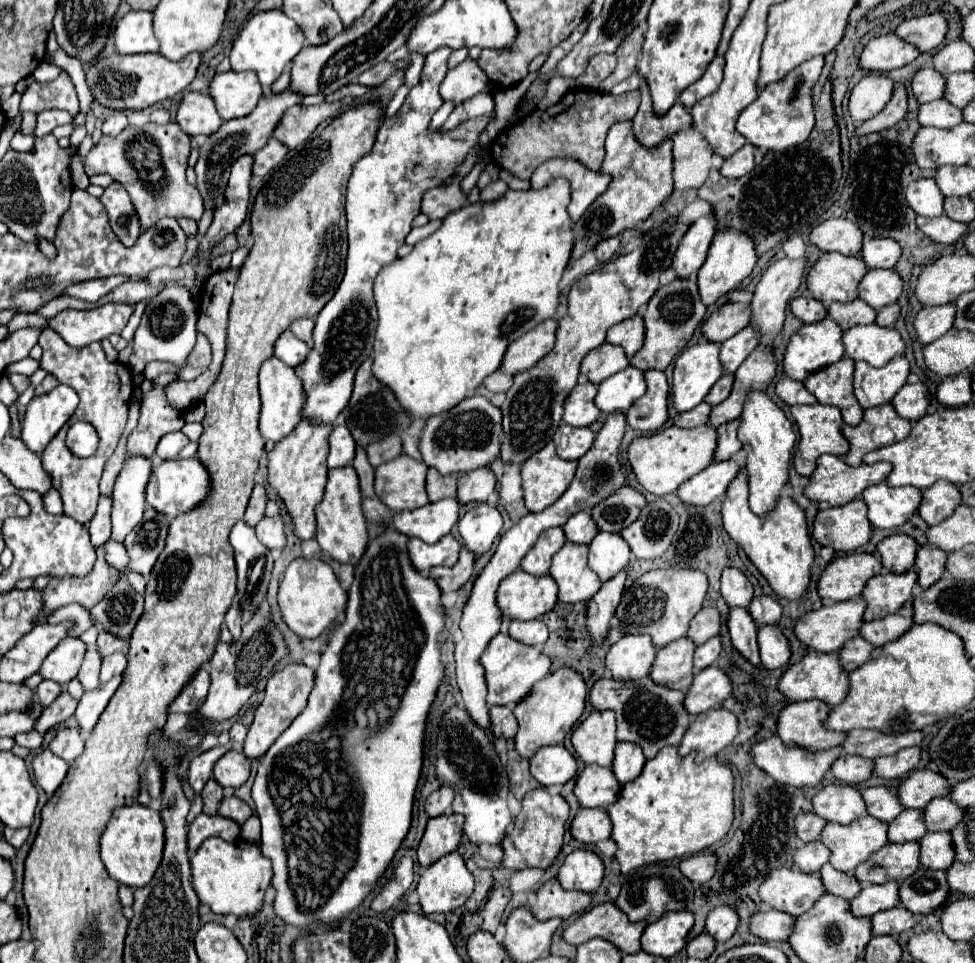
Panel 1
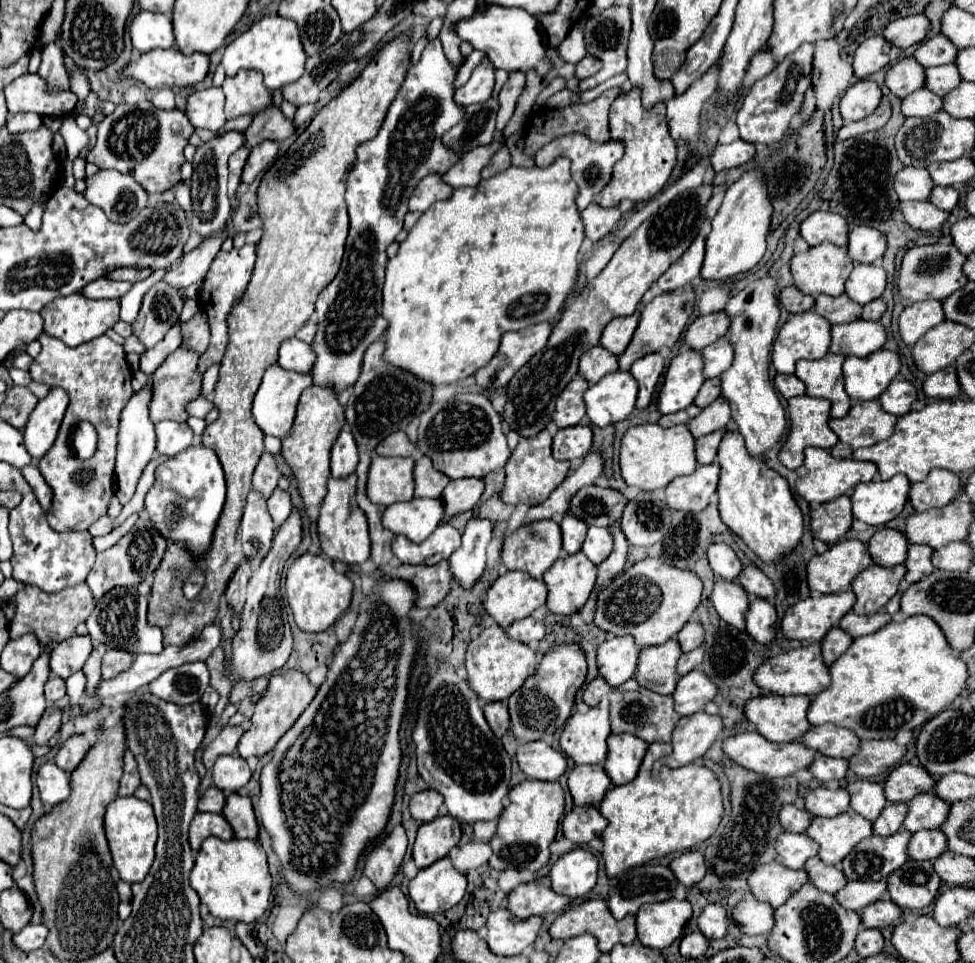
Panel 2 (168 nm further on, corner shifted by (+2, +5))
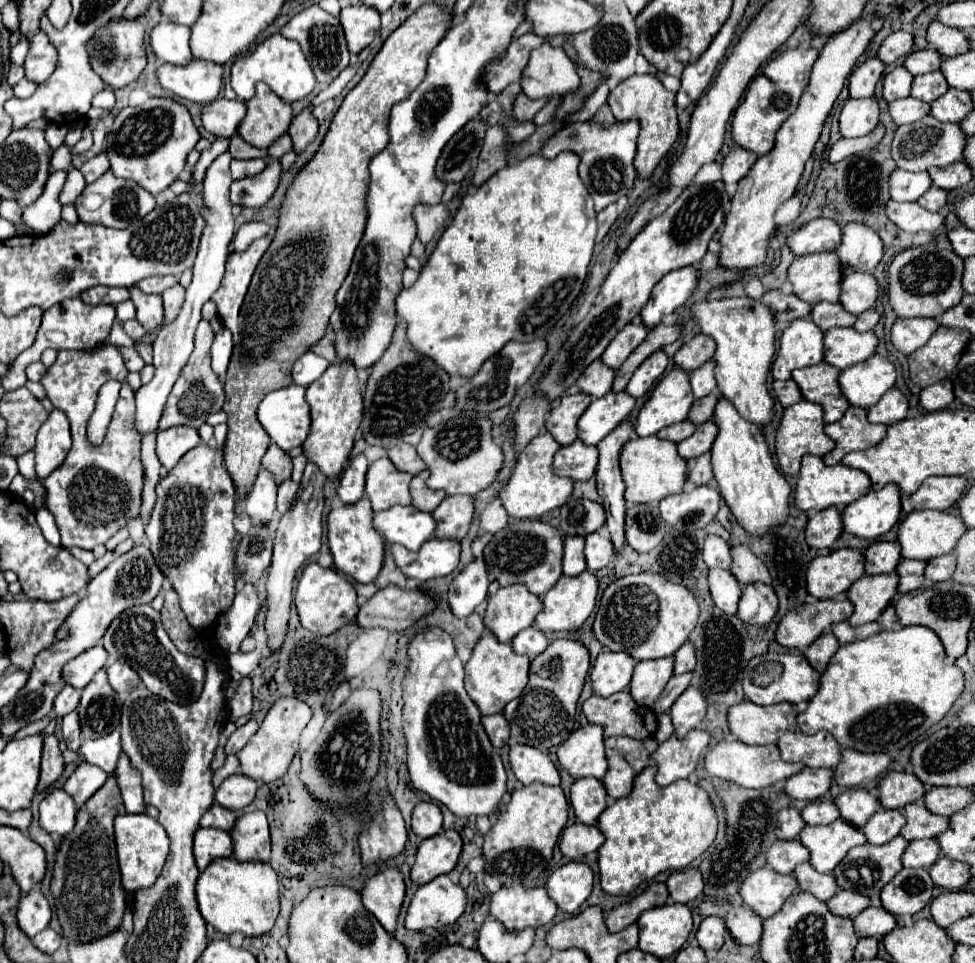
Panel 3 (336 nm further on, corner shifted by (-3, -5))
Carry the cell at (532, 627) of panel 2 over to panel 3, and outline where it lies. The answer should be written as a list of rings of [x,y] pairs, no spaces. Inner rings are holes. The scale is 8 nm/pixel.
[[[528,627],[528,629],[520,631],[512,641],[512,649],[516,653],[528,655],[530,659],[534,659],[546,647],[548,647],[548,637],[538,627]]]

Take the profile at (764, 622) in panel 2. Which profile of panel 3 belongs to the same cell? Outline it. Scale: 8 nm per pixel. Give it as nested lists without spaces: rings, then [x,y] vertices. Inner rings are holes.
[[[762,583],[744,587],[742,601],[738,605],[738,617],[744,623],[764,627],[776,617],[776,611],[778,611],[778,597],[772,587]]]

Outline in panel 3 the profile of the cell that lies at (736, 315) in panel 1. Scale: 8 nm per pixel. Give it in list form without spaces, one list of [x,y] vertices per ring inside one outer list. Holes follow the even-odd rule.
[[[698,333],[694,339],[690,339],[688,343],[684,343],[676,355],[674,355],[674,363],[686,371],[694,371],[700,365],[704,365],[706,361],[710,361],[714,355],[714,339],[706,337],[702,333]]]

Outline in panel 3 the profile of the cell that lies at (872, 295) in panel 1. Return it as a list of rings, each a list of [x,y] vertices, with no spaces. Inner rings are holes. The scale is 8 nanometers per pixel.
[[[854,271],[842,279],[840,303],[848,313],[860,315],[866,309],[872,309],[878,299],[878,281],[872,273]]]

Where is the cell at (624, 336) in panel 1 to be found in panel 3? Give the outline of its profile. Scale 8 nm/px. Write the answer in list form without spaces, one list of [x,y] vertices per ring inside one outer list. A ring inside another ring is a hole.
[[[628,323],[622,331],[618,331],[618,335],[610,341],[610,345],[606,347],[604,355],[602,355],[602,361],[612,367],[612,369],[618,369],[626,359],[628,355],[646,339],[648,335],[648,329],[642,325],[642,323]]]

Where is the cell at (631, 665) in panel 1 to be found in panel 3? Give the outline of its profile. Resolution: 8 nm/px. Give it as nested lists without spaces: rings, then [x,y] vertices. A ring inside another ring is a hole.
[[[604,649],[590,671],[594,693],[610,697],[618,691],[626,691],[630,687],[634,665],[636,661],[630,657],[630,653],[614,653]]]

